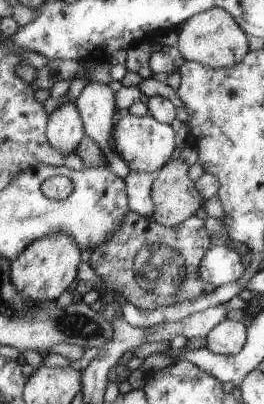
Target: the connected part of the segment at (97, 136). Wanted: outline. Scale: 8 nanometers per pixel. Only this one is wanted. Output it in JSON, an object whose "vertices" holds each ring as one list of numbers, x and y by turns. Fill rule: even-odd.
{"vertices":[[91,82,84,87,75,105,81,111,86,136,93,139,103,149,108,159,108,165,117,177,129,177,131,169,111,145,117,123,117,105,115,91,110,85]]}

